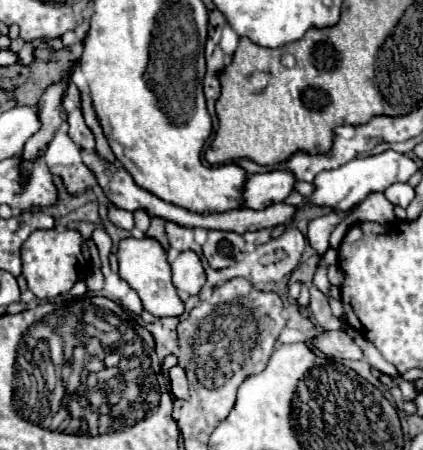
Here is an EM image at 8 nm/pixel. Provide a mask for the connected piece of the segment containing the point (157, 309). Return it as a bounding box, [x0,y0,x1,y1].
[118,237,184,317]

